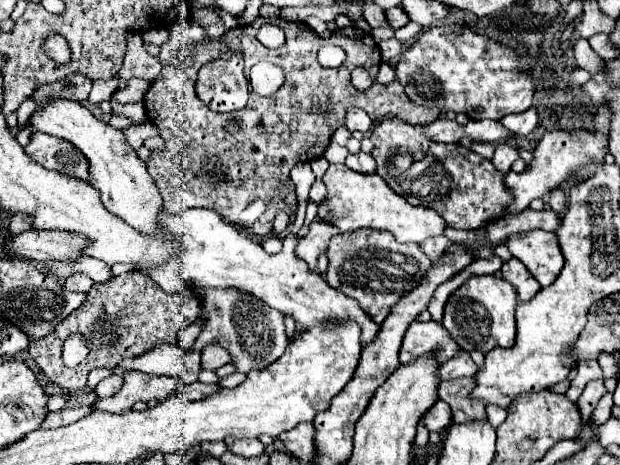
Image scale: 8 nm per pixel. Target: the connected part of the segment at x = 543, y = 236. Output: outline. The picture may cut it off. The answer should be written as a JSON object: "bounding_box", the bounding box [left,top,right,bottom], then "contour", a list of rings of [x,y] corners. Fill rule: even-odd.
{"bounding_box":[507,230,563,288],"contour":[[[531,230],[513,234],[507,240],[507,248],[527,266],[543,288],[549,286],[563,268],[563,254],[555,232]]]}

